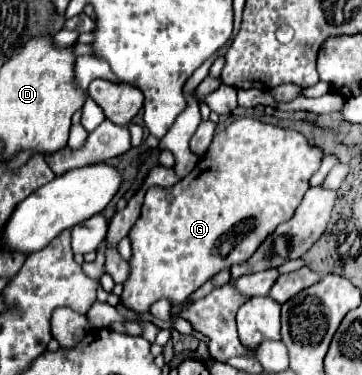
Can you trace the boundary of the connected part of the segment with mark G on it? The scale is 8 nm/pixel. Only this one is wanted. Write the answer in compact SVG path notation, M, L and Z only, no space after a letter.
M239 118L219 132L209 146L209 156L199 160L191 174L171 186L171 190L151 188L147 192L141 216L129 232L133 256L129 260L131 274L121 294L125 308L141 314L161 298L167 298L173 306L181 306L191 292L217 272L231 268L235 262L245 262L257 250L259 242L297 210L303 194L309 190L309 178L321 166L321 158L321 150L311 148L303 134L251 118Z

